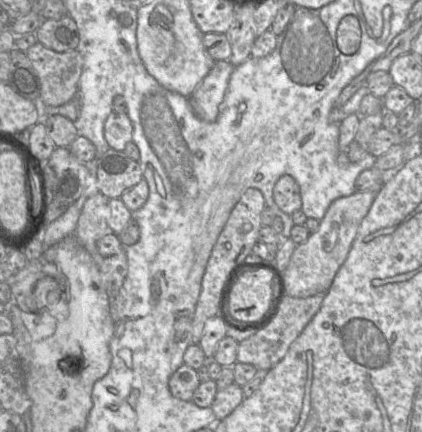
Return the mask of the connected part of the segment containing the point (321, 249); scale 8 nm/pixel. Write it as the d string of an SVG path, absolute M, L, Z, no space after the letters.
M355 191L352 195L340 197L331 203L320 220L319 229L311 233L304 243L296 246L286 270L280 272L285 297L324 295L328 291L348 257L358 228L367 215L375 195L375 192Z

